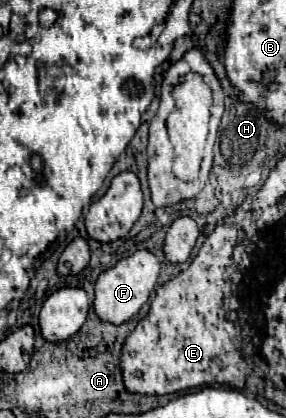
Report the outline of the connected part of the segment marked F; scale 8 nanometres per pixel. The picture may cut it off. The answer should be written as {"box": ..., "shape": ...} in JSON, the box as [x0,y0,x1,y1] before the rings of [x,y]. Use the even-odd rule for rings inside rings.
{"box":[94,249,160,325],"shape":[[[138,249],[130,257],[120,259],[114,267],[102,271],[96,281],[96,297],[94,297],[94,311],[102,321],[120,325],[132,319],[140,307],[148,301],[152,289],[156,287],[156,279],[160,273],[160,261],[148,249]]]}

